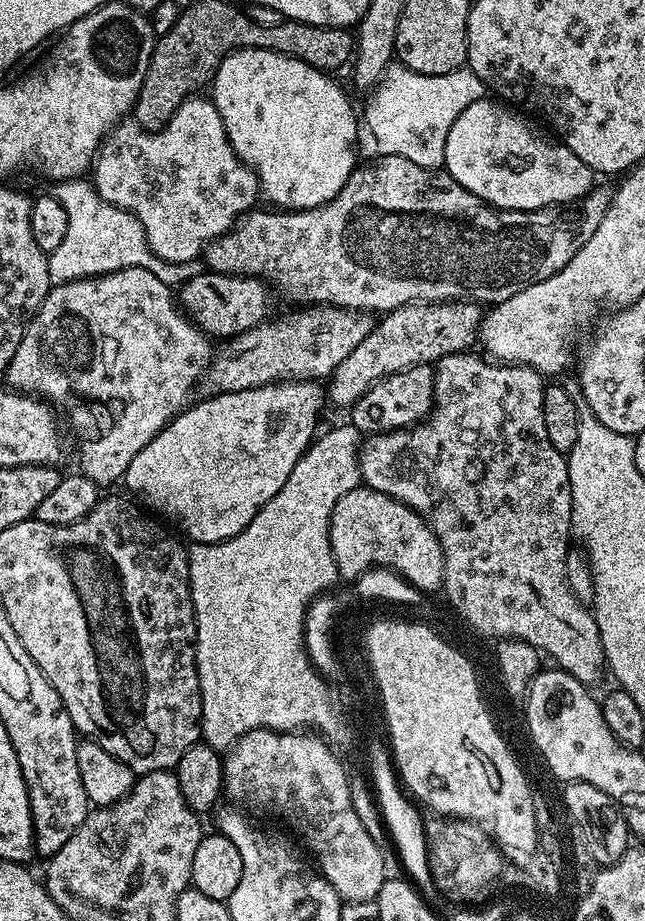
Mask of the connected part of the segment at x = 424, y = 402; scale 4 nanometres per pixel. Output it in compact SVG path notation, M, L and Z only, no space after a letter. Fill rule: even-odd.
M419 364L376 381L366 394L362 394L360 401L352 405L350 422L362 434L393 432L420 423L432 411L435 377L432 364Z

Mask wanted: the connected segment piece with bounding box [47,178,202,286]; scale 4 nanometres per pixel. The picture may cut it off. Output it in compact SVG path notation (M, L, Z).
M91 179L59 181L54 194L66 209L68 228L66 238L59 244L58 250L47 253L48 279L53 285L85 280L87 276L105 276L123 268L145 268L154 274L154 278L162 278L164 284L180 286L202 271L201 265L196 262L167 264L155 256L138 218L103 200L96 193Z

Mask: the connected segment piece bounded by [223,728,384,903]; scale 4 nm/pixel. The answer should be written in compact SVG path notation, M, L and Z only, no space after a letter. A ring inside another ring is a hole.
M250 730L223 757L224 792L233 805L249 813L261 812L289 824L308 843L315 867L334 886L341 901L376 900L384 884L382 848L358 822L354 802L350 802L349 773L344 772L331 747L325 737L308 730Z

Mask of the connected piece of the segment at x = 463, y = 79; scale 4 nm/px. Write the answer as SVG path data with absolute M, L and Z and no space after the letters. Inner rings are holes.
M393 63L384 76L371 89L372 101L368 104L368 128L376 143L376 152L382 156L397 156L414 162L414 166L440 170L444 168L446 134L450 126L470 102L485 99L484 83L465 66L450 74L427 76Z

